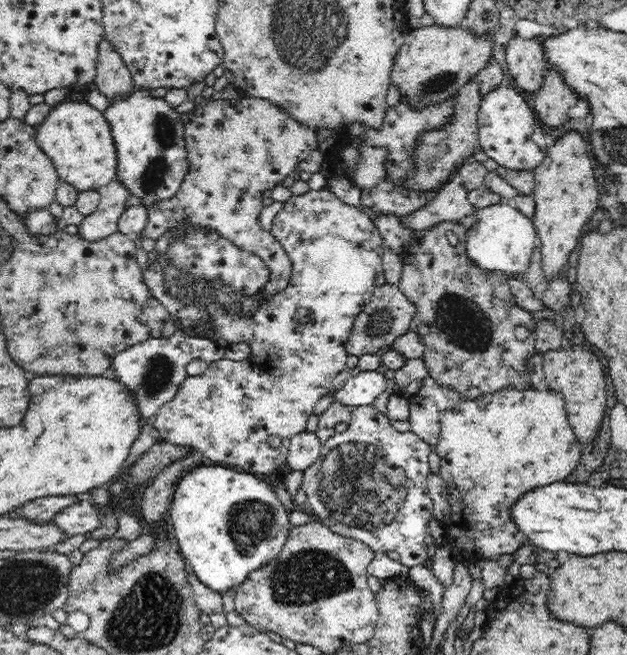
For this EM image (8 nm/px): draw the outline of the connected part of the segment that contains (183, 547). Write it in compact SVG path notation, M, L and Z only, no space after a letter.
M222 464L215 465L199 465L194 469L186 472L175 484L174 494L171 498L171 503L169 509L167 510L167 518L172 522L170 528L174 532L174 537L176 538L177 545L179 546L180 554L185 557L184 562L191 567L194 575L197 575L200 582L206 584L206 587L213 588L214 591L226 594L226 592L232 589L238 589L246 580L247 575L250 575L252 571L262 567L264 563L270 562L272 558L282 550L283 544L286 542L287 535L290 534L293 526L288 519L290 516L290 511L284 507L284 503L278 499L278 495L274 493L274 487L256 477L256 475L251 475L242 471L235 471L233 468L228 466L223 466Z

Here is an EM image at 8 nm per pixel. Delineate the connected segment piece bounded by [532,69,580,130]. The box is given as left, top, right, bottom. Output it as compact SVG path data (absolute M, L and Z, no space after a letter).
M547 69L540 90L532 98L532 104L544 128L550 130L568 120L570 108L579 100L554 69Z

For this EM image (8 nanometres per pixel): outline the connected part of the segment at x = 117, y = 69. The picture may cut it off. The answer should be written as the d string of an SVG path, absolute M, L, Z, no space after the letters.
M104 38L101 40L97 57L97 69L93 80L95 88L110 101L112 98L133 95L137 88L133 83L130 69L126 68L122 57Z

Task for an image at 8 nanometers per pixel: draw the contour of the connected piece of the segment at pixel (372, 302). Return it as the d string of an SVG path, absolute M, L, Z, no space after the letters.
M384 283L375 287L366 306L359 311L354 318L354 324L350 330L350 336L344 344L344 350L348 356L362 356L362 354L374 354L380 348L392 347L397 336L406 334L410 320L415 316L415 306L410 299L400 291L398 284Z

